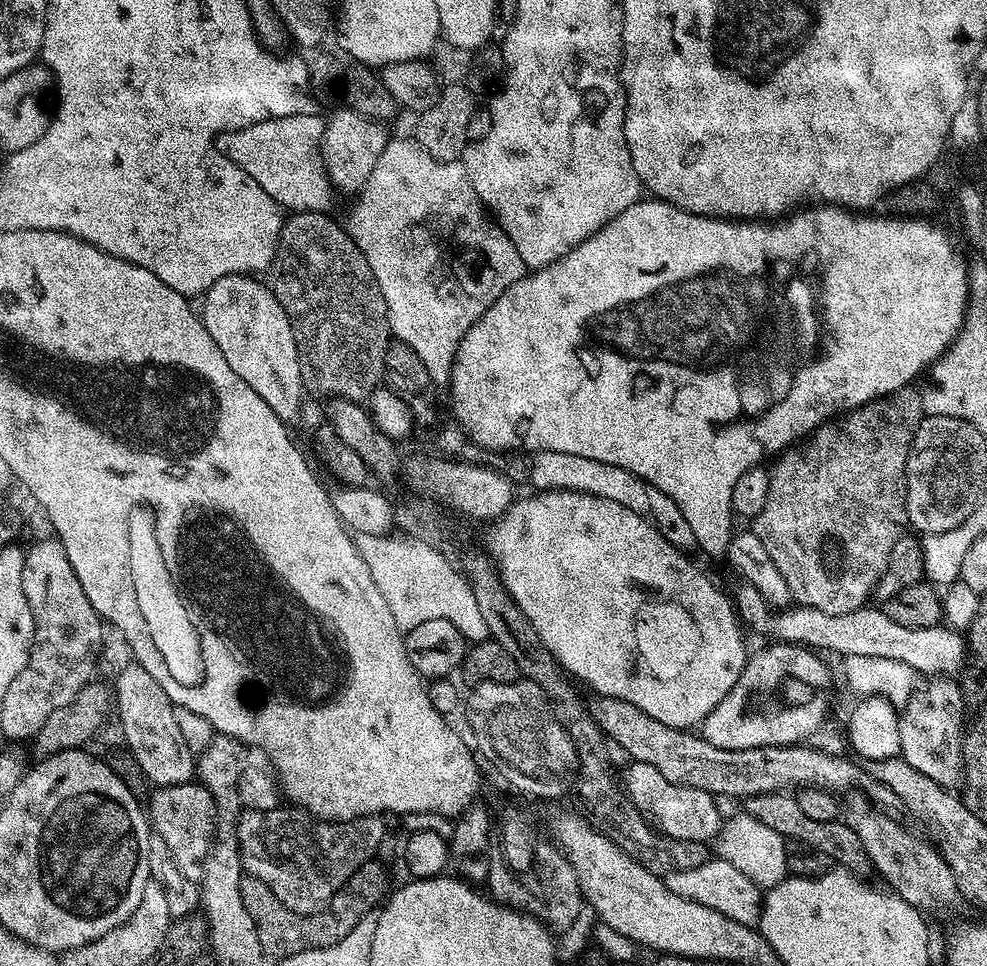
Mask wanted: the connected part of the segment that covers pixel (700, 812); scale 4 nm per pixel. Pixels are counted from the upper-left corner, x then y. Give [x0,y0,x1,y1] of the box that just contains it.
[622,761,722,844]

